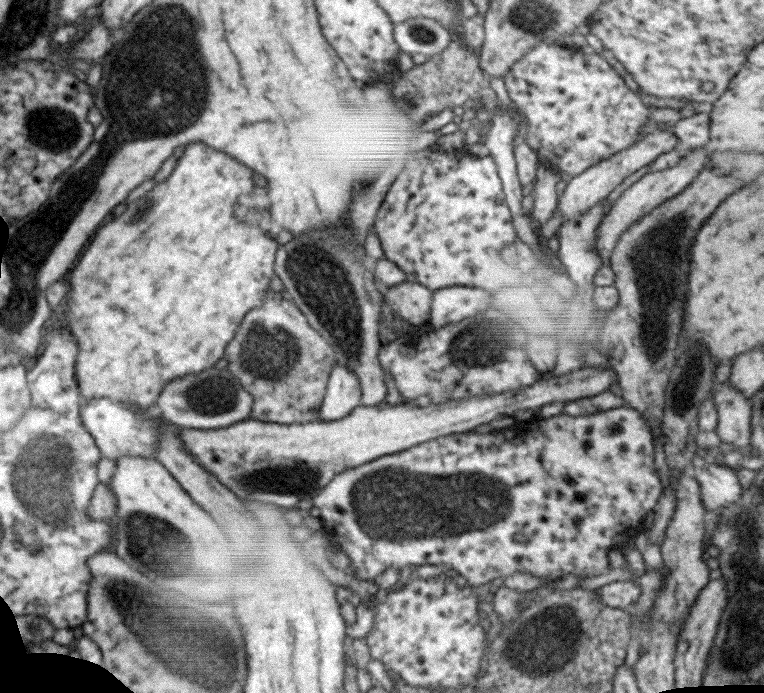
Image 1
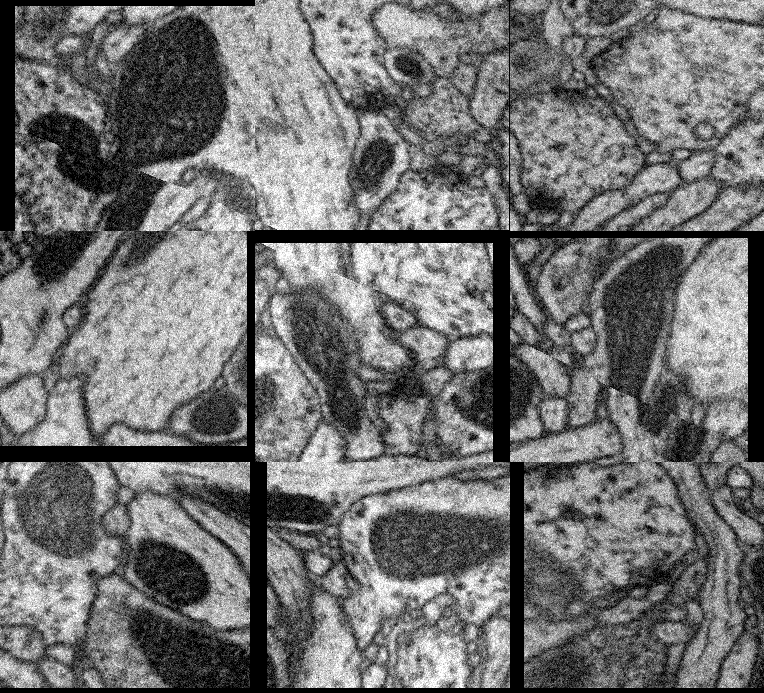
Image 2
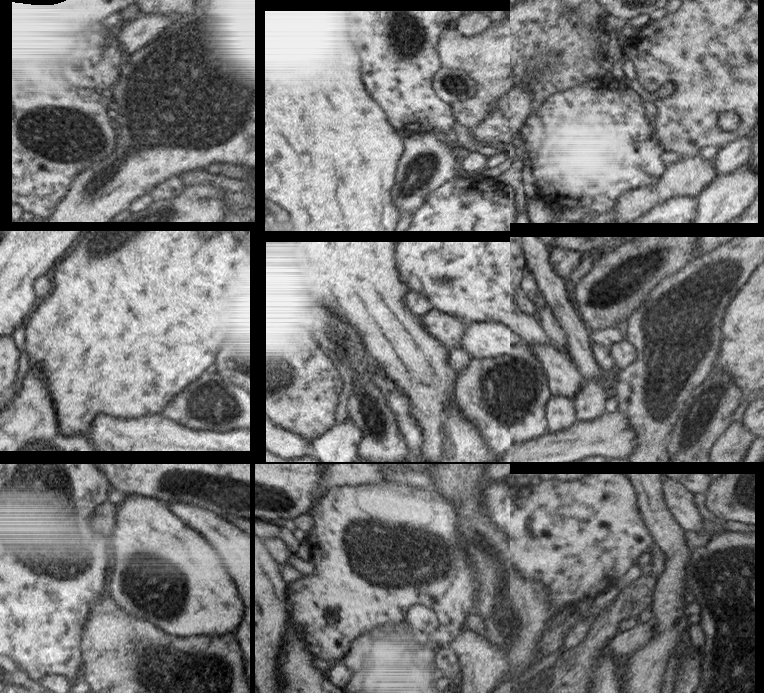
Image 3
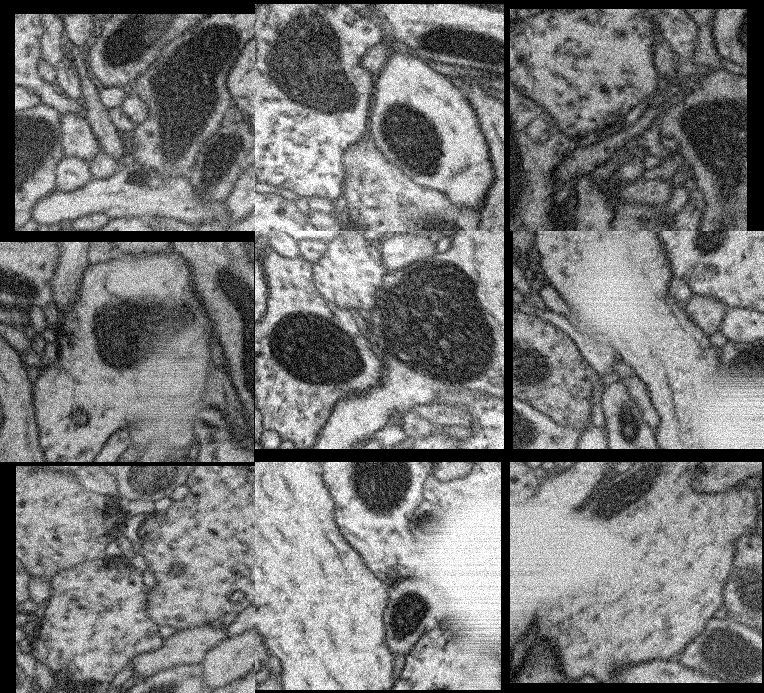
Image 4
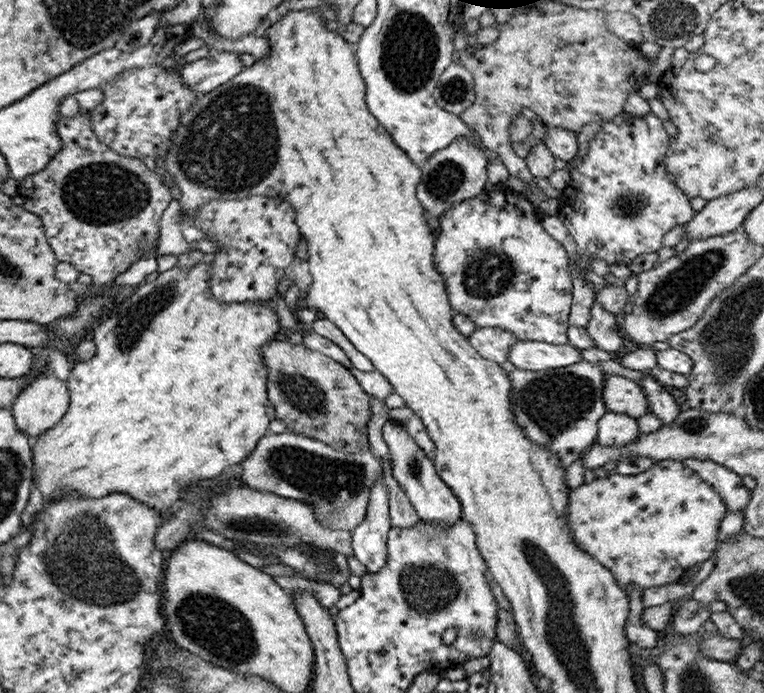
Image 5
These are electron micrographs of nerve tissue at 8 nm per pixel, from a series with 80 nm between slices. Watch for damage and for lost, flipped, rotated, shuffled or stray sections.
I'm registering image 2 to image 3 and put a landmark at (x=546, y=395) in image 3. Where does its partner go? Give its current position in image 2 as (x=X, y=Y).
(x=544, y=399)

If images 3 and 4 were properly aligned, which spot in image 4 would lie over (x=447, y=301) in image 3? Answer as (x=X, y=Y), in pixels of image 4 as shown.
(x=705, y=292)

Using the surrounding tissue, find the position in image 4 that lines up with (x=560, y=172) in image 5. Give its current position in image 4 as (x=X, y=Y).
(x=30, y=606)

